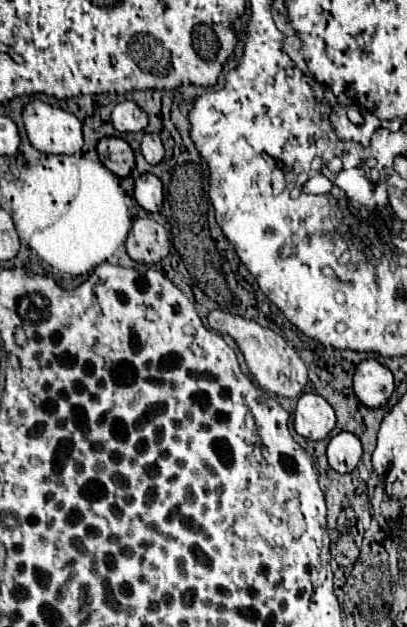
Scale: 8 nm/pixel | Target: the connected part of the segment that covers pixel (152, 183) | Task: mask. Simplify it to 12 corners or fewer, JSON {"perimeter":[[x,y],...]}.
{"perimeter":[[154,174],[134,180],[134,198],[144,210],[158,212],[164,200]]}

